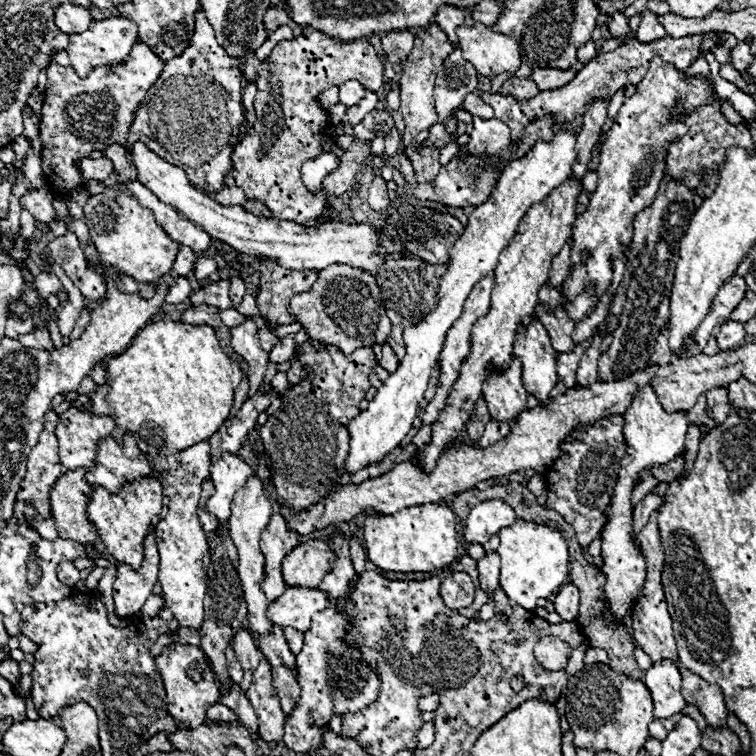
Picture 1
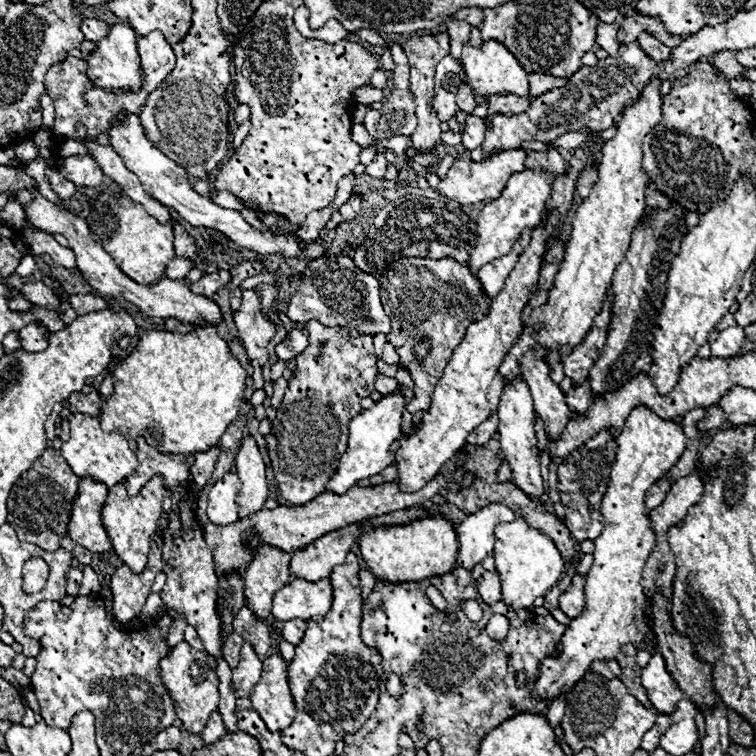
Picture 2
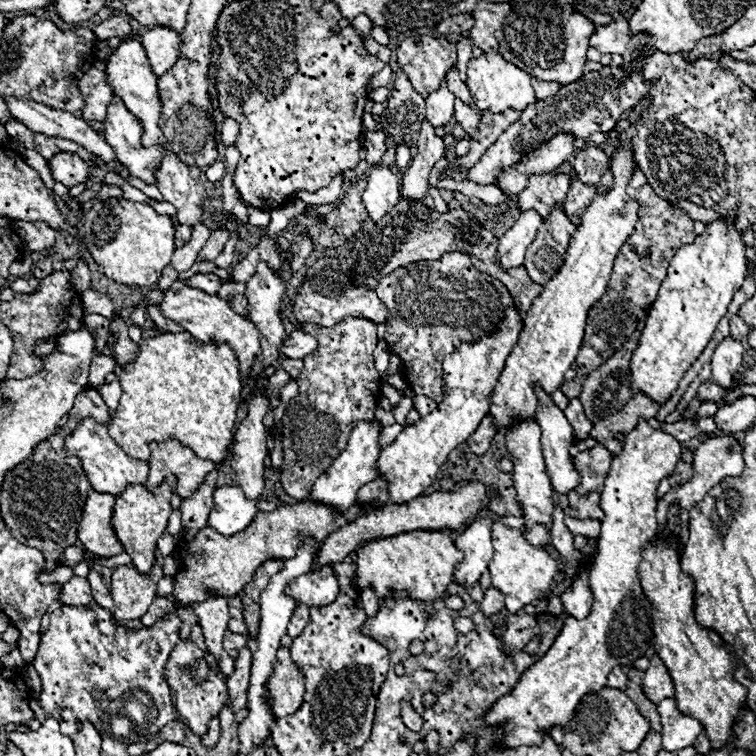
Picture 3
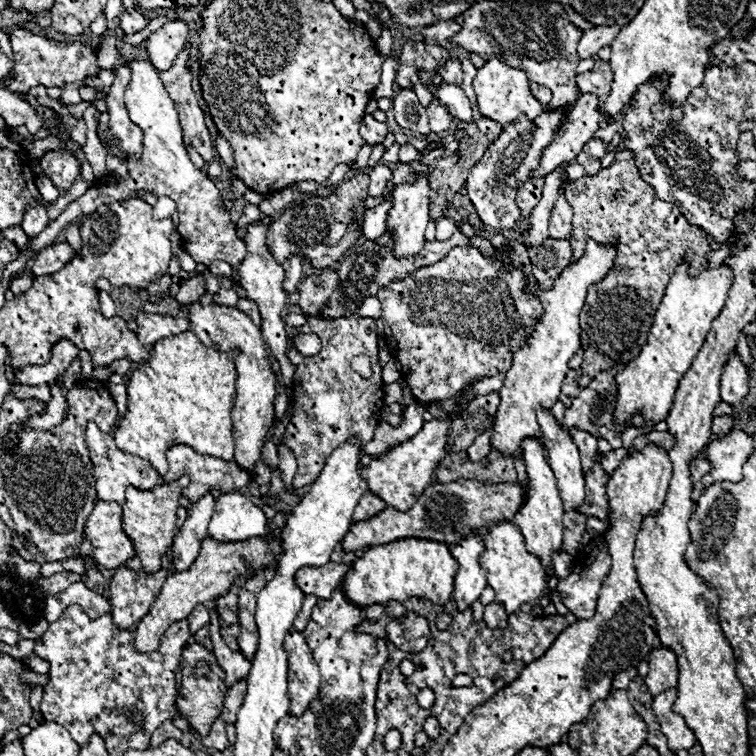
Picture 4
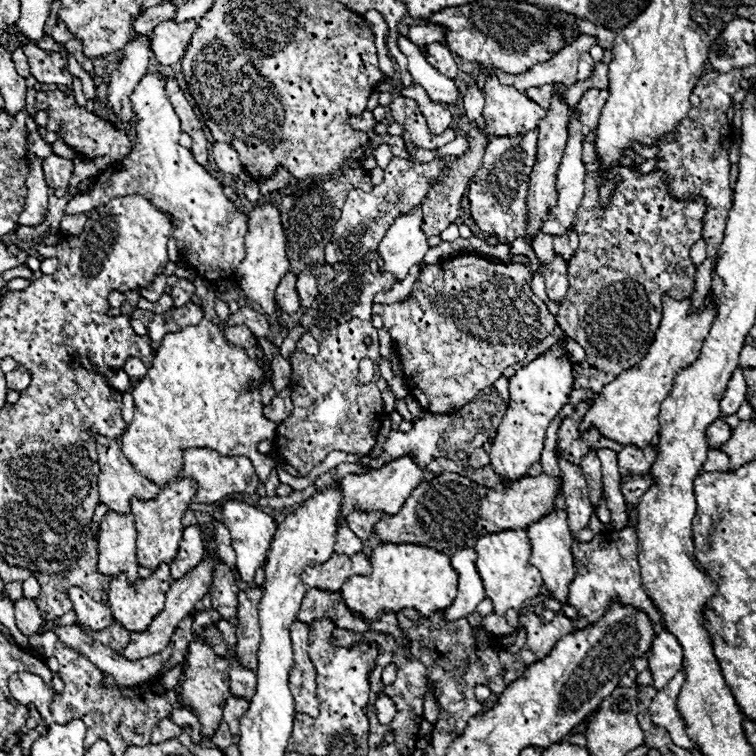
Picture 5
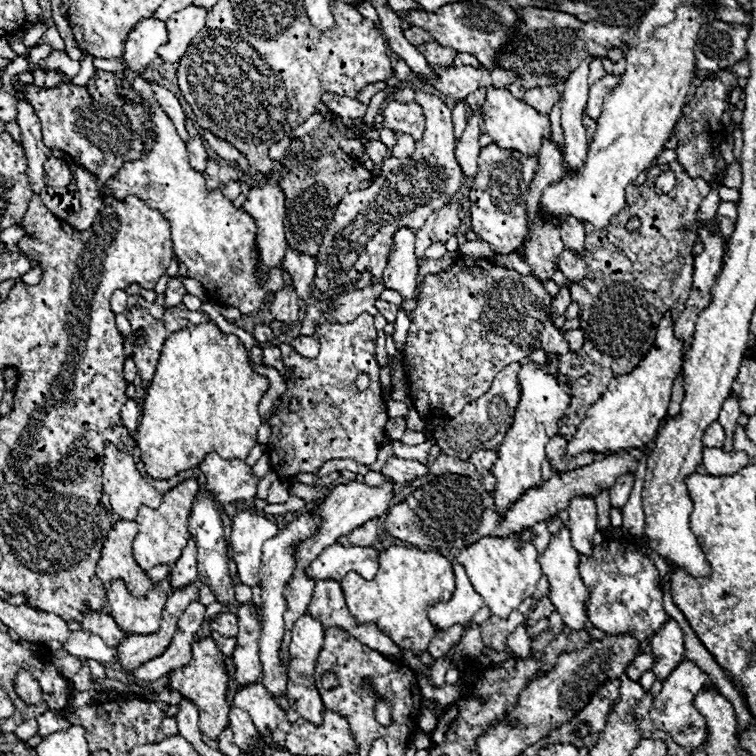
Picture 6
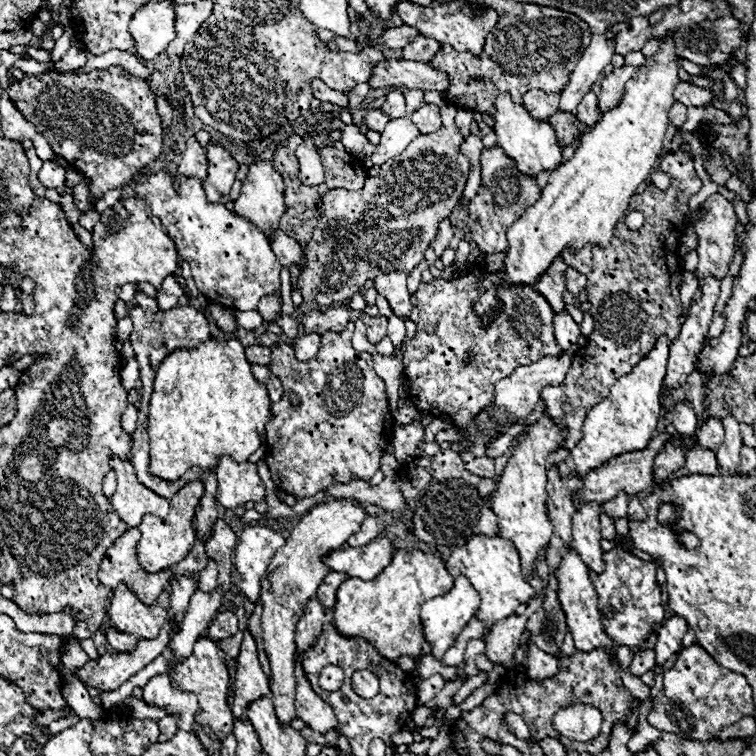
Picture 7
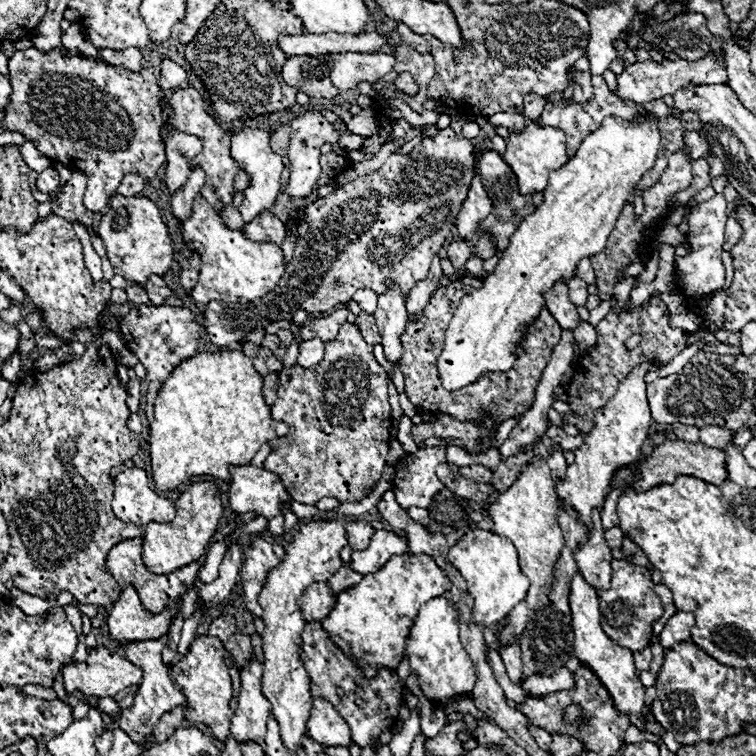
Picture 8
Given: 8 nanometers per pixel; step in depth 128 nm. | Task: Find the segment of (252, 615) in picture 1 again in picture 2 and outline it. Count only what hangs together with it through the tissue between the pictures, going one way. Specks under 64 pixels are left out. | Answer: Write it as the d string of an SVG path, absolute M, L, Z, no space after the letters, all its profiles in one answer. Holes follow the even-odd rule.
M246 434L240 442L240 448L234 456L234 472L238 474L242 488L238 492L240 516L250 516L252 512L262 510L262 504L268 498L268 480L266 480L266 464L260 454L256 440Z

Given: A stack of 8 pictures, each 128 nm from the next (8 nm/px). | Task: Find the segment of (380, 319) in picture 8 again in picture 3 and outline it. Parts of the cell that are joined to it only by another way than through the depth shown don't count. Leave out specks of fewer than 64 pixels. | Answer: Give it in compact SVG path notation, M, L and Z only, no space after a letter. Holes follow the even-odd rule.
M422 122L420 128L420 136L416 140L416 150L414 150L414 158L408 164L404 176L402 176L402 184L400 184L400 196L404 200L418 200L422 202L426 192L428 192L428 178L430 172L434 168L434 164L444 158L444 140L438 138L434 134L434 128L430 126L430 122Z

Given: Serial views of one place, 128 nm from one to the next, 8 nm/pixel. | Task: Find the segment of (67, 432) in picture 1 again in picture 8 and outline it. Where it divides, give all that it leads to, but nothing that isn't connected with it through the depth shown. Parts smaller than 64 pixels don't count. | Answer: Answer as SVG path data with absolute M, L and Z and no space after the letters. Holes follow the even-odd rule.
M130 468L114 478L112 510L122 522L146 526L148 522L172 522L176 518L174 502L158 496L152 490L148 474L140 468Z

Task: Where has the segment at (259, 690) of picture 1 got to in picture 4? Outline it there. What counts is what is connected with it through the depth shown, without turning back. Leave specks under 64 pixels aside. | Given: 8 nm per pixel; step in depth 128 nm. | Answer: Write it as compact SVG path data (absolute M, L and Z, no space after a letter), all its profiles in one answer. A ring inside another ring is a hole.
M290 630L290 634L286 634L284 648L290 656L290 674L288 674L290 714L300 716L304 714L304 710L308 710L312 700L318 696L320 674L302 632Z

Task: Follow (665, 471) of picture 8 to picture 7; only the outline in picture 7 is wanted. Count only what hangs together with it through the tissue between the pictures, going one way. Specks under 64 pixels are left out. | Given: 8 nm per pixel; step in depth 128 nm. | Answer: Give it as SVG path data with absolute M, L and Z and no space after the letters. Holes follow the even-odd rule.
M658 434L656 438L650 440L650 446L646 446L644 450L638 452L630 452L630 454L622 454L620 458L612 458L610 462L602 464L600 468L592 470L592 474L588 474L584 478L584 488L580 490L578 498L582 502L606 502L610 498L616 496L616 492L626 492L628 496L632 494L640 494L640 492L648 492L650 488L654 488L654 458L658 456L658 452L664 448L664 444L672 440L670 434ZM696 442L686 450L684 466L678 468L666 482L676 480L678 476L690 476L690 474L704 474L704 476L718 476L720 466L716 462L716 454L712 450L706 450L704 446L698 446Z

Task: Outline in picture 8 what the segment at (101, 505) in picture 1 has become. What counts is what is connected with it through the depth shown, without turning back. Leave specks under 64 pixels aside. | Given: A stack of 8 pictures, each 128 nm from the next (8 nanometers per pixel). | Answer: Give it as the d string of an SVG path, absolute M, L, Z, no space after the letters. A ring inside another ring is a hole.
M200 482L192 484L176 502L176 518L168 524L150 522L150 526L144 528L144 564L154 574L168 574L172 570L178 570L190 562L196 562L200 556L206 554L206 548L210 544L210 538L220 526L222 518L222 500L216 484Z

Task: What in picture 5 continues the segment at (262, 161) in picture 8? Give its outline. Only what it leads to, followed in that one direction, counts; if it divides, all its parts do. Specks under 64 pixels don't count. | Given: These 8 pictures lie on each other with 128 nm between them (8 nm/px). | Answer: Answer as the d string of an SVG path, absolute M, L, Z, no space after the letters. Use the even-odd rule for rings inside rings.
M258 202L248 212L248 220L250 220L250 234L246 234L246 258L238 266L234 280L244 290L244 294L248 298L256 300L266 310L266 314L274 314L274 310L276 310L276 298L274 298L276 286L290 268L288 256L286 256L284 228L280 222L280 210L272 202Z

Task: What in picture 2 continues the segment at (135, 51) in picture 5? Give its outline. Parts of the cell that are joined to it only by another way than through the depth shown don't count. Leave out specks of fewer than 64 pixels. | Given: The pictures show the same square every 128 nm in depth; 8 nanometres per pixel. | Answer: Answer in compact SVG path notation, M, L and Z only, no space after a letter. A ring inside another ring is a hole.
M122 114L122 118L118 118L120 122L114 124L110 130L108 130L108 138L110 138L110 146L120 154L120 158L124 160L126 168L130 172L134 172L138 176L138 180L142 182L144 190L160 200L164 206L170 206L174 208L186 222L190 222L192 226L206 226L206 228L216 228L220 232L224 232L228 238L232 238L238 246L242 248L248 248L252 252L258 252L258 254L272 254L272 252L278 252L282 254L284 258L304 258L304 256L310 256L310 258L322 258L324 256L324 248L322 244L314 242L310 246L306 246L304 250L300 248L298 240L294 236L278 236L274 238L272 234L262 234L258 230L254 230L244 218L240 212L236 210L228 210L228 208L222 208L214 202L210 202L208 198L200 196L198 192L194 192L192 184L188 182L188 174L186 170L176 164L174 160L166 158L166 154L162 154L162 150L158 150L144 134L144 128L140 124L140 116L138 114Z

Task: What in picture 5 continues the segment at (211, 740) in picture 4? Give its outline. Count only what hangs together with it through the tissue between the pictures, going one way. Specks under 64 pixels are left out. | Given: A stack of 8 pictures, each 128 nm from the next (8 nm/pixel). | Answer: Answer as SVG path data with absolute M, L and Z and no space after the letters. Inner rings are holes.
M220 722L220 728L216 730L216 734L214 734L212 742L214 742L220 750L226 750L228 746L232 746L232 744L234 744L234 738L232 738L232 734L230 734L230 730L228 730L226 722Z

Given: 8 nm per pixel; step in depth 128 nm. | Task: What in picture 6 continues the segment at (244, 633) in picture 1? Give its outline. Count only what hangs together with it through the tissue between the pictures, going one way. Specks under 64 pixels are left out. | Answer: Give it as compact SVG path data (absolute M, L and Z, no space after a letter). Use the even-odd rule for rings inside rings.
M232 706L230 708L230 714L228 714L228 726L230 730L234 732L234 744L240 748L240 750L250 750L250 742L252 738L256 736L256 726L252 724L248 712Z

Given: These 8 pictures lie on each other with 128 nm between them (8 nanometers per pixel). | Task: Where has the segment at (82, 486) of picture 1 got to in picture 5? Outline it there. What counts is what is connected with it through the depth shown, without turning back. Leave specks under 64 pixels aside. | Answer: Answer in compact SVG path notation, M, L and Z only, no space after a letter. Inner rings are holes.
M112 510L98 530L98 572L104 576L126 574L132 584L138 580L136 560L136 524L132 516L120 516Z

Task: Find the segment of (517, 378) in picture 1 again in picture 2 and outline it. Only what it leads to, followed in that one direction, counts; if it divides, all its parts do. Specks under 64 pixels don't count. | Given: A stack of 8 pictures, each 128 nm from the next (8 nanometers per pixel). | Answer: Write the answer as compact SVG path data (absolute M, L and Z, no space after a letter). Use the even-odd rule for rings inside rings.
M520 376L512 386L506 386L502 390L500 402L498 402L498 434L500 434L500 448L506 454L506 462L510 464L514 484L532 500L540 500L544 496L544 478L540 474L540 456L538 456L538 438L536 438L536 420L534 420L534 406L530 390Z

